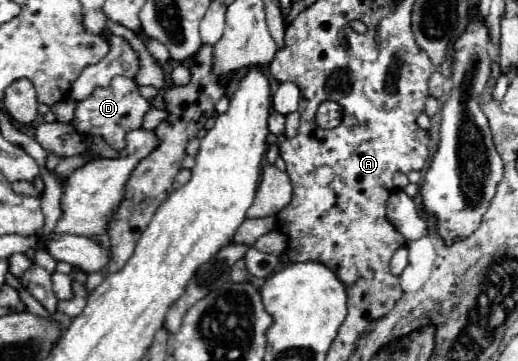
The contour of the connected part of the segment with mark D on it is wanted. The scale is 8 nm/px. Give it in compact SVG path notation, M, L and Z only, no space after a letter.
M115 76L107 88L95 88L91 96L77 102L75 118L71 124L81 136L101 136L111 148L123 150L127 132L141 128L149 110L151 102L139 94L137 82L127 76Z

